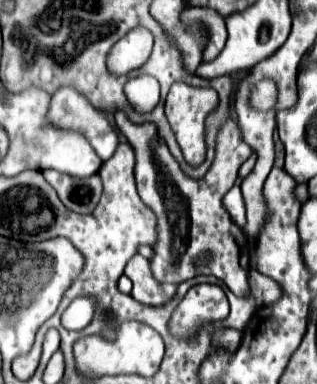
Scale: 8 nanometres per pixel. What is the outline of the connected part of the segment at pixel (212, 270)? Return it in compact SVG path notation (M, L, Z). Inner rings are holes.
M116 111L116 127L128 139L136 155L134 179L136 179L138 195L158 217L160 241L154 245L154 257L150 261L154 279L158 279L160 283L178 285L186 279L192 279L194 275L214 275L222 279L236 297L246 297L250 291L248 241L222 207L222 197L232 189L238 177L238 169L252 155L250 145L244 143L244 139L240 137L238 125L234 121L228 121L228 125L220 129L218 145L216 145L216 159L201 180L184 177L184 173L180 171L180 165L170 155L168 147L160 143L160 137L152 123L134 125L132 121L128 121L128 117L122 111ZM204 239L214 239L214 255L208 261L208 265L206 263L196 265L196 259L200 255L212 253L212 245Z

